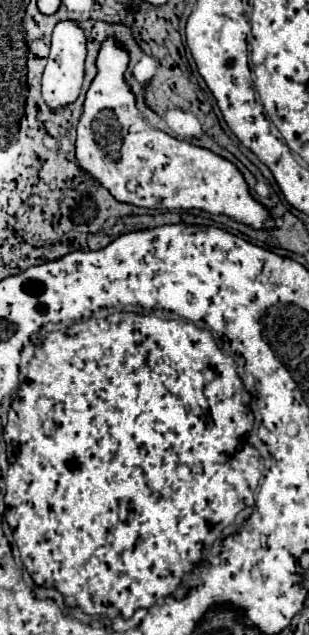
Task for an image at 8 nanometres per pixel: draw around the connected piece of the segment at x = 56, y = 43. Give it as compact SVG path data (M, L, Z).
M70 20L58 22L52 34L50 56L42 76L42 98L52 112L76 102L76 98L80 96L80 88L84 80L84 62L86 62L86 38L82 28Z

